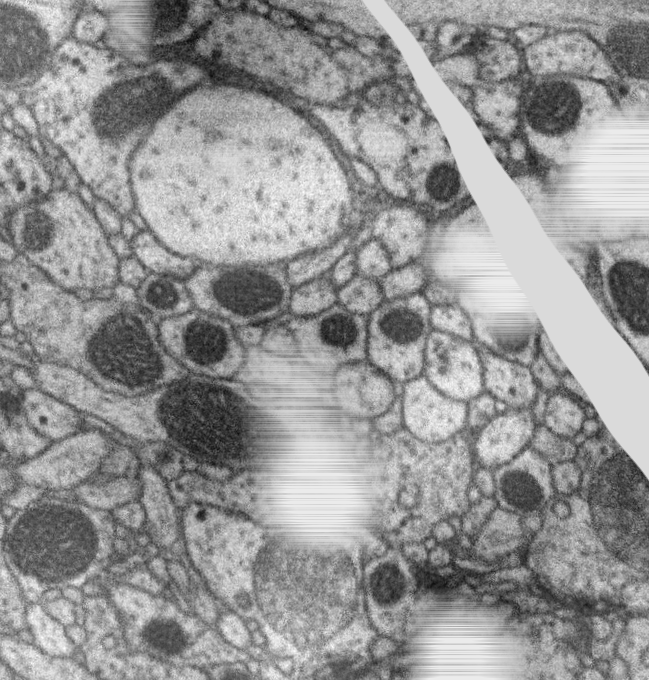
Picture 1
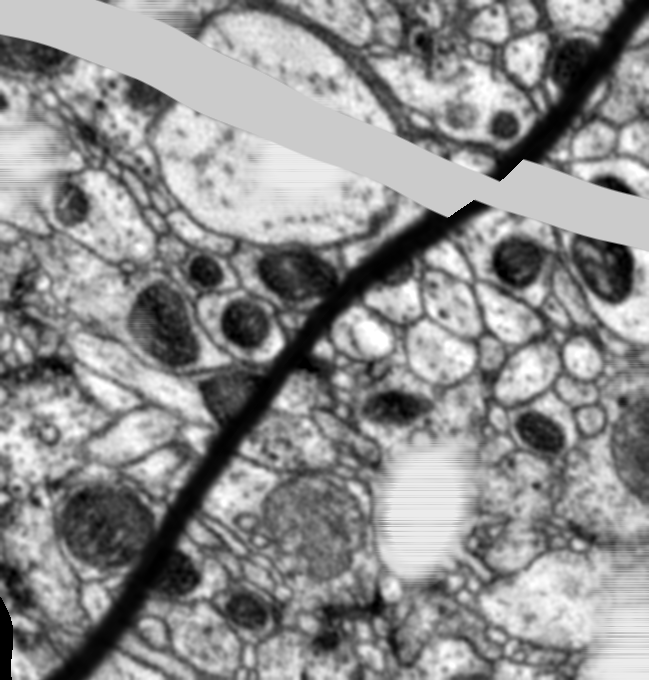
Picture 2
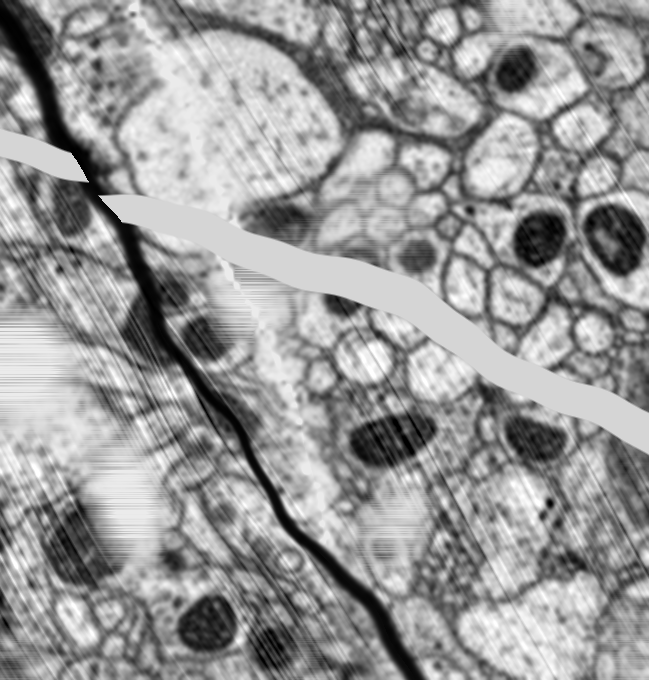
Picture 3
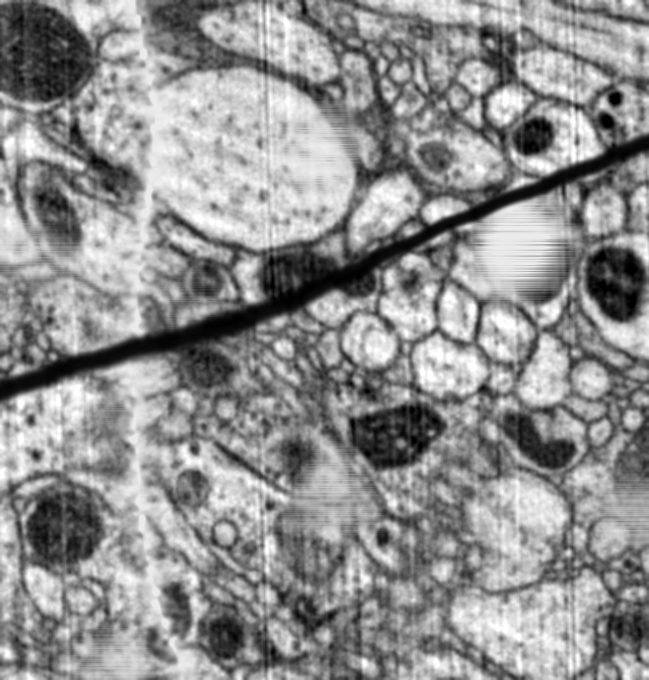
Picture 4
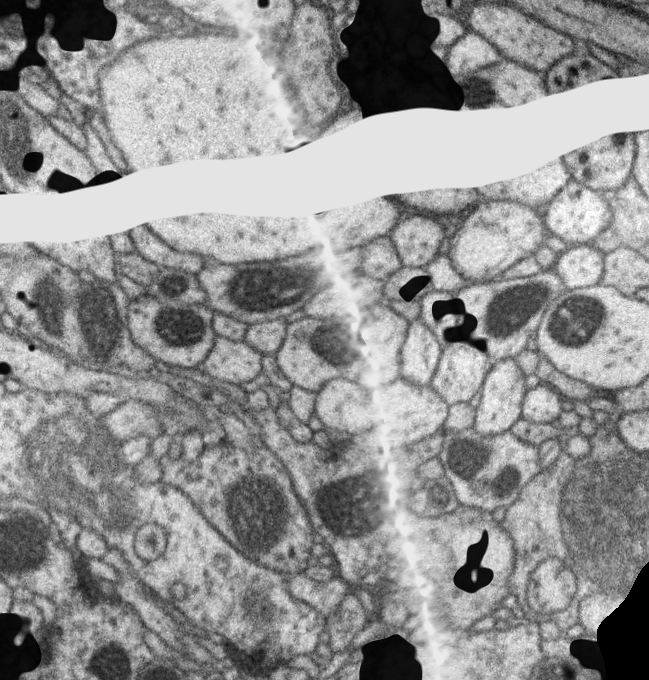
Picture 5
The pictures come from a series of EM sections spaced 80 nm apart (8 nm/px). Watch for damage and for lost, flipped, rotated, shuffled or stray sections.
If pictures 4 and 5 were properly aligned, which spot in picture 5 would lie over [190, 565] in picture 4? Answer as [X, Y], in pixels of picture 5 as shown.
[141, 618]

